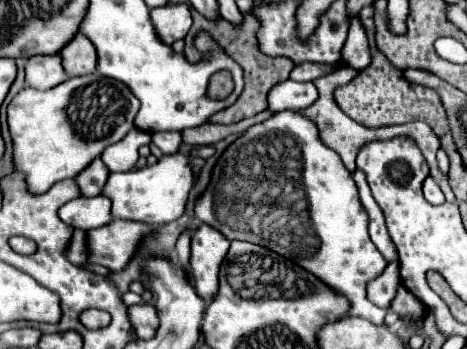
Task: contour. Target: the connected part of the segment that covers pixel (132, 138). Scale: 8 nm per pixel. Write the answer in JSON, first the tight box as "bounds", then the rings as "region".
{"bounds":[101,129,151,171],"region":[[[131,129],[131,133],[127,133],[119,143],[109,145],[101,159],[105,161],[105,165],[111,171],[131,171],[139,159],[137,149],[145,143],[151,143],[151,133],[145,133],[141,129]]]}

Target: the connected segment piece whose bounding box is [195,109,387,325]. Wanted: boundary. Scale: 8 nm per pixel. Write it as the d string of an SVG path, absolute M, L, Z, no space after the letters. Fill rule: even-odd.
M289 109L275 113L267 121L249 127L241 137L237 137L217 159L217 165L211 171L211 181L195 203L195 217L221 231L229 241L241 239L257 243L289 257L293 263L313 273L319 281L325 281L335 293L341 293L341 297L349 301L349 315L383 325L387 311L375 307L367 299L367 283L383 273L387 261L369 239L369 219L359 201L357 185L351 173L345 169L337 153L333 153L327 145L321 145L317 125L313 125L307 117L301 117L301 111Z

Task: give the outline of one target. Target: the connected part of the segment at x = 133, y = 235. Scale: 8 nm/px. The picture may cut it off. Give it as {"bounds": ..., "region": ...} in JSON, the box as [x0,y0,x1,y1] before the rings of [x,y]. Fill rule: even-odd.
{"bounds":[87,219,151,271],"region":[[[113,219],[103,227],[87,231],[87,257],[89,263],[107,267],[109,271],[121,271],[131,259],[141,237],[151,227],[137,221]]]}

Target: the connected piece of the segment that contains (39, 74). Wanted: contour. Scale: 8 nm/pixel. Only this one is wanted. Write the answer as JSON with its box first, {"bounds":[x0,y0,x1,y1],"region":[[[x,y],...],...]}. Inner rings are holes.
{"bounds":[25,55,67,89],"region":[[[35,55],[25,63],[25,85],[33,89],[49,89],[67,79],[59,55]]]}

